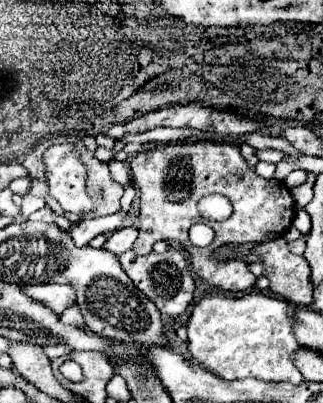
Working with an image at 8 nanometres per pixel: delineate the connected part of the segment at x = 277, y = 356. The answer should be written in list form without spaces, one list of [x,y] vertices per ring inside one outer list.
[[[213,293],[203,297],[191,311],[187,321],[187,349],[203,369],[227,381],[257,377],[261,381],[289,381],[301,385],[303,377],[293,361],[299,351],[293,321],[295,309],[285,299],[261,293],[247,293],[243,297]]]

